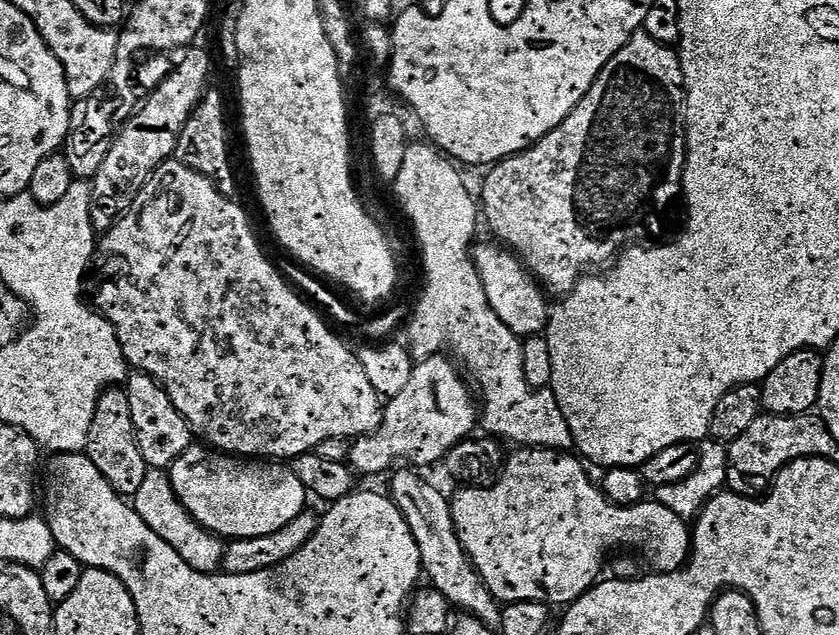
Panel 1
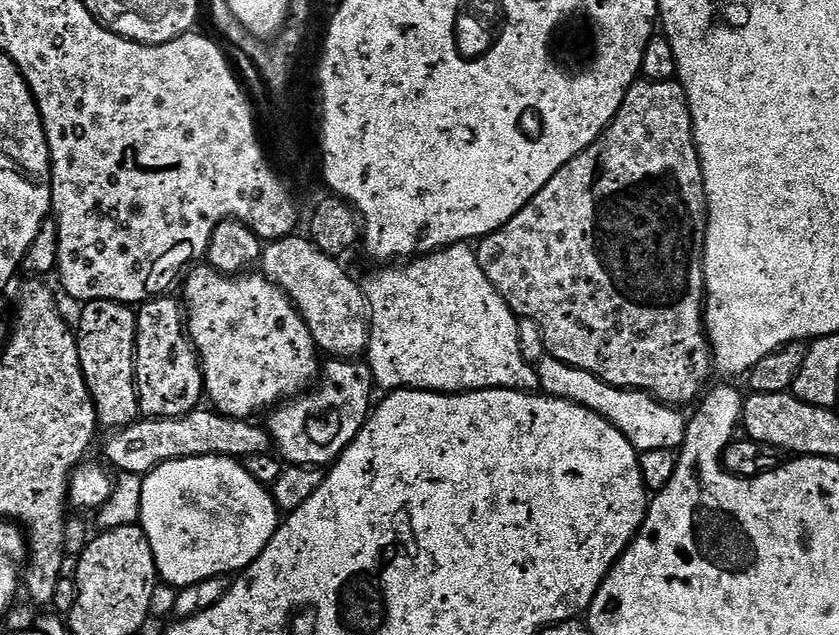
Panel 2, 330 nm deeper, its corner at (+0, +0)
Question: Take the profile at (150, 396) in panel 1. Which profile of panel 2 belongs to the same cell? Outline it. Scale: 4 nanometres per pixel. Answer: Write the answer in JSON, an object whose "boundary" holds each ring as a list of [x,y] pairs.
{"boundary":[[[165,294],[157,299],[147,301],[139,305],[136,312],[136,393],[140,399],[140,411],[148,418],[178,418],[185,416],[191,412],[197,411],[201,407],[200,399],[205,399],[206,393],[204,391],[204,375],[200,369],[200,358],[196,354],[195,348],[192,347],[192,341],[189,340],[186,331],[186,316],[182,311],[182,304],[179,299],[171,300],[171,295]]]}

